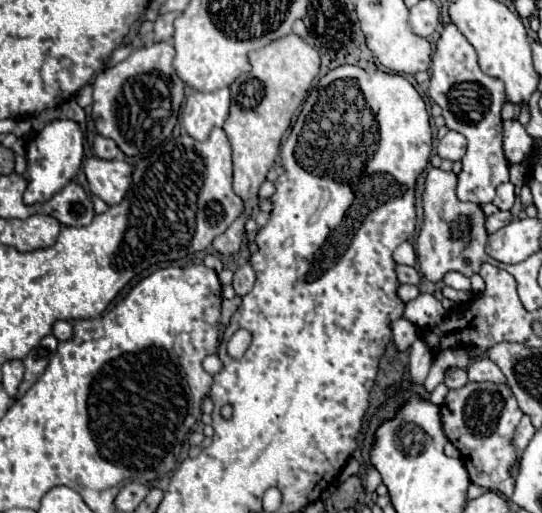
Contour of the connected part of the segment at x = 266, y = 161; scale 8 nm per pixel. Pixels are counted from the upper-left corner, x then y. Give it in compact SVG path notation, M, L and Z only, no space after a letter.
M287 35L253 51L249 61L253 67L251 73L239 77L231 85L231 109L223 125L233 149L233 191L243 199L243 213L213 241L219 255L233 255L239 251L245 235L245 221L259 203L259 187L279 155L281 137L287 131L293 113L305 103L311 83L319 73L319 53L297 35Z

